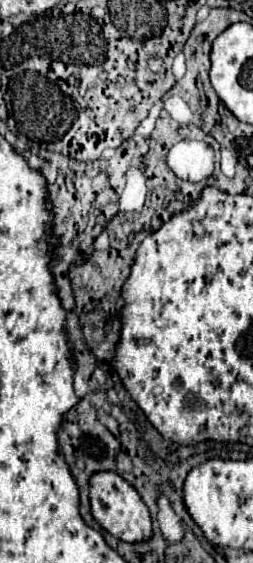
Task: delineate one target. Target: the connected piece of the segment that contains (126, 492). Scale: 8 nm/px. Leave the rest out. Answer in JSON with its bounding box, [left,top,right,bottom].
[90,472,152,544]

